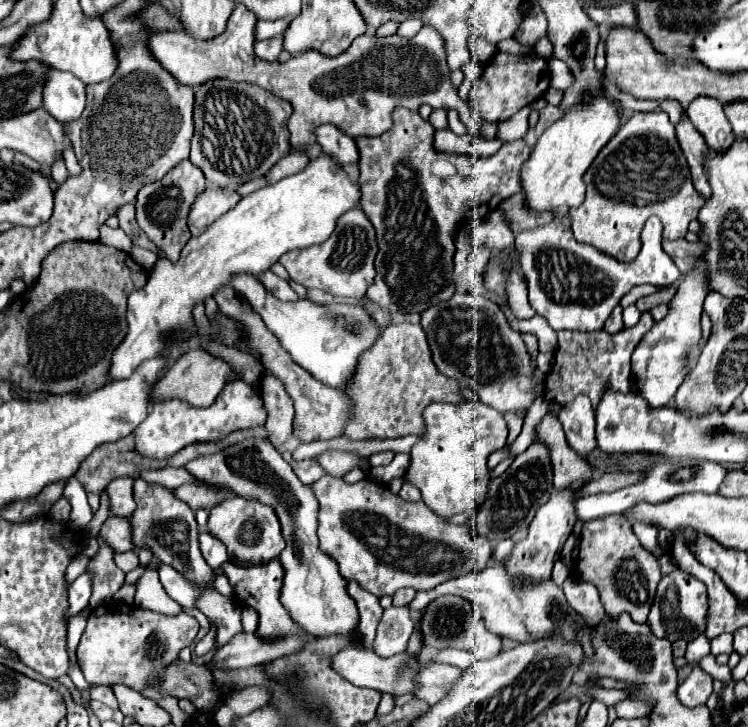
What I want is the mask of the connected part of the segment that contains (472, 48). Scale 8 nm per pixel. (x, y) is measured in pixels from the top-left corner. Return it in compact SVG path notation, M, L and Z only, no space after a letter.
M474 36L470 37L468 48L472 57L479 63L487 62L497 51L496 45L488 43L483 37Z

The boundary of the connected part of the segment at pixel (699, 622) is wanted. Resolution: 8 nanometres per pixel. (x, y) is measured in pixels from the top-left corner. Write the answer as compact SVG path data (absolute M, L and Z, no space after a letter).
M676 569L670 575L662 577L650 615L648 615L648 623L656 637L664 637L668 641L678 641L678 639L690 641L692 637L704 631L706 609L708 609L708 597L706 597L706 587L702 585L702 581Z

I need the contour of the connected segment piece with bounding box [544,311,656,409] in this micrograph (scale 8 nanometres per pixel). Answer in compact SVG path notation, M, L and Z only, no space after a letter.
M644 311L634 327L626 327L614 335L606 333L604 329L596 333L578 333L578 331L557 333L558 346L554 353L553 366L546 377L544 399L558 405L570 405L576 395L584 393L590 397L592 407L596 409L596 405L600 403L600 393L604 393L604 389L616 389L618 393L632 393L630 357L642 335L648 333L654 323L656 323L654 317L648 311Z

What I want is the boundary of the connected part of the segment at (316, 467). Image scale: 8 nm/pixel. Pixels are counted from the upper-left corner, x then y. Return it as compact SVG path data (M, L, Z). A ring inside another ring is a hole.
M282 451L282 457L292 465L292 469L298 473L298 477L300 477L302 483L312 485L312 483L316 483L316 479L320 479L322 475L326 475L326 471L318 463L318 459L304 459L300 463L294 463L290 451Z

